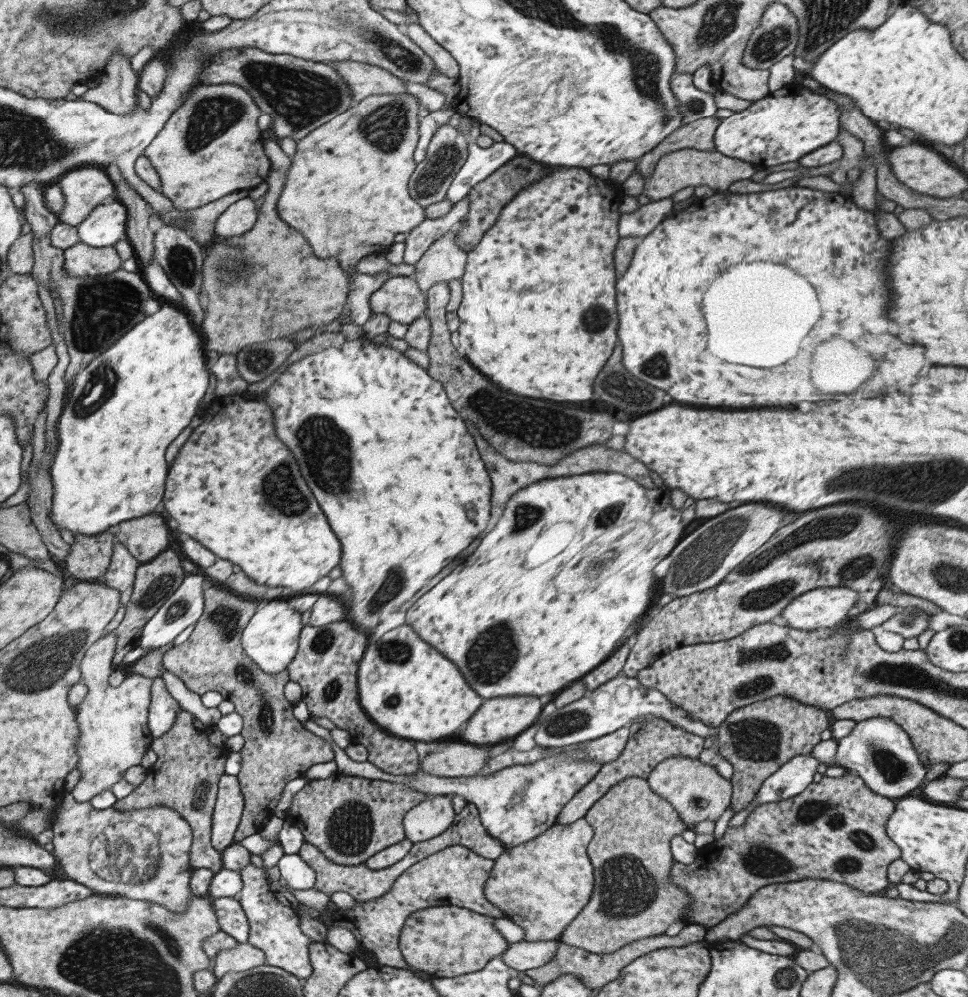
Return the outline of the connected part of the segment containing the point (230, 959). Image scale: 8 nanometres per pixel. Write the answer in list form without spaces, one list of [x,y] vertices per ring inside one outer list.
[[[237,943],[234,948],[221,950],[213,958],[210,968],[214,977],[222,979],[229,973],[239,973],[266,963],[264,952],[248,943]]]

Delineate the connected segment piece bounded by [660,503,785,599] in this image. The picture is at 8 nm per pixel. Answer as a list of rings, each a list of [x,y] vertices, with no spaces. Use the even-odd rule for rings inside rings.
[[[744,503],[708,519],[683,536],[668,554],[670,566],[660,578],[662,592],[675,599],[720,584],[749,554],[770,540],[773,532],[782,526],[784,515],[781,508],[768,508],[764,503]]]

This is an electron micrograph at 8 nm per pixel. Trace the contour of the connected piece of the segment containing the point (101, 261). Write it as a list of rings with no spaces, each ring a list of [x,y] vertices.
[[[82,242],[63,251],[63,270],[70,276],[102,276],[121,268],[122,262],[114,246],[94,248]]]

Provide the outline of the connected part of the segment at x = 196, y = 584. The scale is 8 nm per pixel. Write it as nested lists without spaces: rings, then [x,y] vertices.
[[[192,573],[186,574],[181,585],[174,591],[171,597],[152,615],[152,618],[143,626],[138,645],[144,650],[160,649],[162,646],[172,644],[183,630],[189,626],[195,626],[204,610],[204,577]]]

